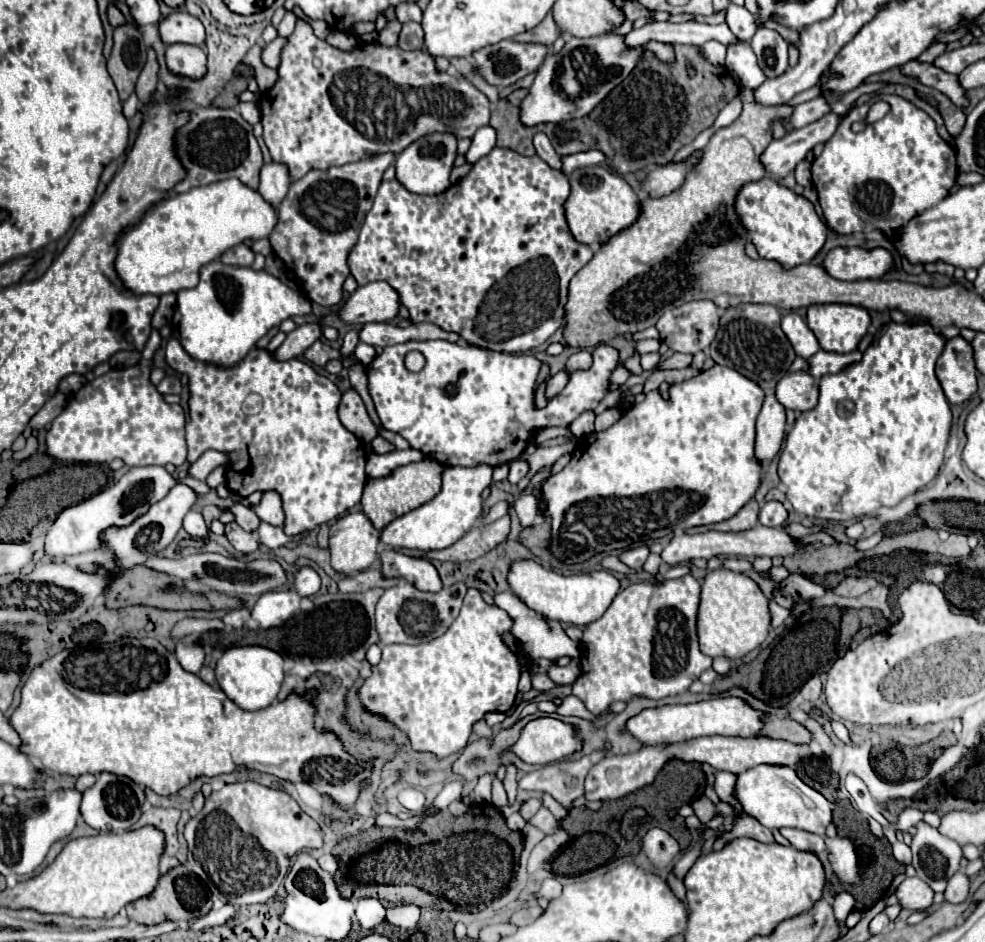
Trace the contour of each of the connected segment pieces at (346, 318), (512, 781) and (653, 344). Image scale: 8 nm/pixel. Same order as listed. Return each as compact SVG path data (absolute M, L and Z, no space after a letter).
M370 282L356 288L350 298L336 308L336 316L346 324L390 322L398 314L398 294L386 282Z
M510 764L508 768L506 768L506 776L504 776L504 788L506 788L506 792L508 792L508 800L510 800L510 804L514 804L514 800L516 800L516 766L514 764Z
M640 340L640 342L634 342L634 350L640 356L642 354L648 354L648 352L658 352L658 346L660 346L658 340Z

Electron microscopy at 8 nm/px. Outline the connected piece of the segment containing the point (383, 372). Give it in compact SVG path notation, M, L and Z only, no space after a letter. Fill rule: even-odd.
M428 340L428 342L404 342L386 346L382 356L378 354L368 366L368 392L374 400L376 414L382 426L390 432L400 434L410 442L412 448L422 450L428 458L444 464L444 466L498 466L510 462L518 456L528 440L536 434L540 426L568 426L576 420L584 410L594 410L598 402L608 392L608 378L618 364L618 352L612 346L600 344L594 350L594 364L590 370L574 372L566 384L566 388L548 402L544 410L536 410L534 406L534 384L538 376L538 358L530 354L506 354L484 350L470 344L454 344L446 340ZM410 350L418 350L426 358L426 366L414 374L404 366L404 356Z

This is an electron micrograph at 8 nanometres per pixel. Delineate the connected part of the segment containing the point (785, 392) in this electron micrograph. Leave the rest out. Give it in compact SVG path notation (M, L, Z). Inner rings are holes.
M790 372L776 386L776 398L784 408L808 412L818 404L818 384L808 372Z

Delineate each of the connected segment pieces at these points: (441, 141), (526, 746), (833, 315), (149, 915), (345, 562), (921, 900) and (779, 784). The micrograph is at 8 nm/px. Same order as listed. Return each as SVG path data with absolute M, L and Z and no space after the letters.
M426 134L404 148L396 158L396 178L414 194L442 194L450 186L450 172L456 160L454 134Z
M544 716L528 722L512 750L528 764L552 764L574 754L580 746L570 724Z
M816 304L808 308L806 322L822 350L846 354L856 350L868 332L870 314L866 308L850 304Z
M176 866L160 876L158 886L150 896L130 902L126 910L128 910L128 918L138 924L162 924L166 920L190 922L194 918L208 914L212 910L212 902L210 902L210 892L202 884L202 880L196 874L192 874L192 870L188 870L186 866Z
M350 512L338 518L330 528L332 568L352 576L366 570L378 558L380 532L362 512Z
M906 878L896 890L898 902L908 910L928 910L932 906L932 888L920 878Z
M760 764L742 772L734 786L734 798L740 802L742 812L756 818L766 828L800 828L824 836L826 826L832 822L832 802L820 792L806 786L792 768Z

